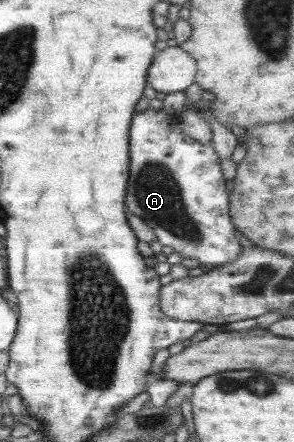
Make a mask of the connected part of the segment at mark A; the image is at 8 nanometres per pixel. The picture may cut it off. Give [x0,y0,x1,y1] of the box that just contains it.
[123,109,241,269]

